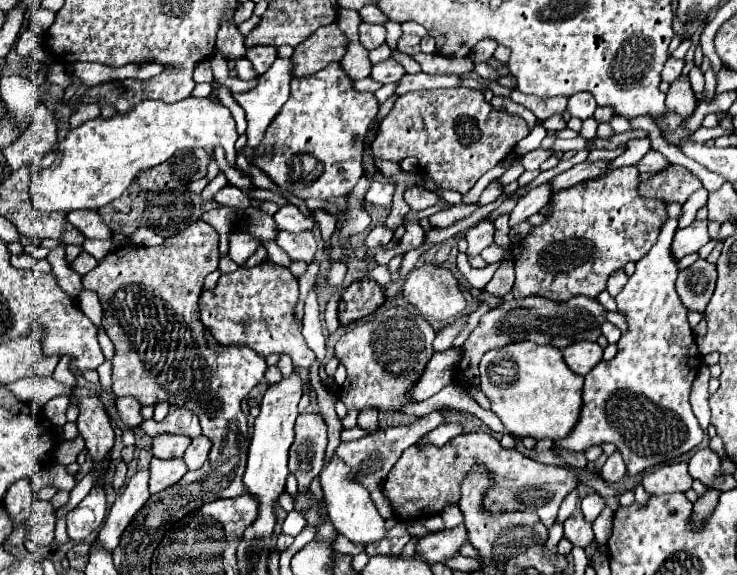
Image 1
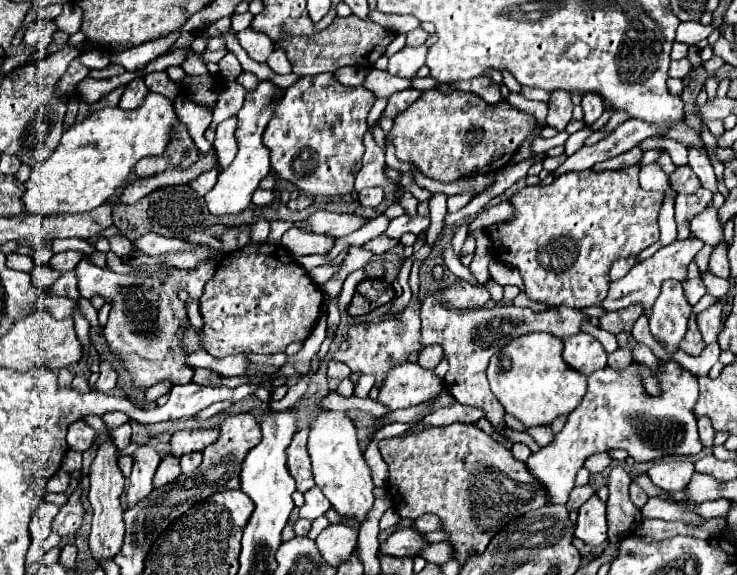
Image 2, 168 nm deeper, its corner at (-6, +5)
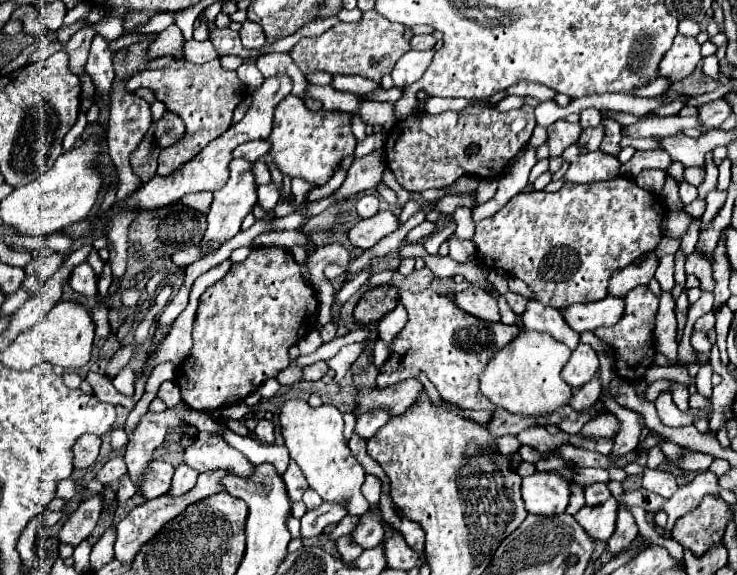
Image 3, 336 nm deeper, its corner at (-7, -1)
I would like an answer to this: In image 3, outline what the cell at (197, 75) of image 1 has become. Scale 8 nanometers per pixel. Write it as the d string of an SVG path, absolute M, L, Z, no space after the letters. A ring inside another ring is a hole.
M169 25L165 31L161 31L157 35L157 39L153 41L151 49L149 49L149 57L157 55L167 55L167 53L177 55L177 59L183 61L183 33L177 25Z

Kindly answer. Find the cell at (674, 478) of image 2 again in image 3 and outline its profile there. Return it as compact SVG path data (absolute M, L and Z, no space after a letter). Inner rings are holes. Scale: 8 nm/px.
M645 469L643 489L653 491L653 493L669 499L677 489L677 479L673 473L663 471L663 469Z

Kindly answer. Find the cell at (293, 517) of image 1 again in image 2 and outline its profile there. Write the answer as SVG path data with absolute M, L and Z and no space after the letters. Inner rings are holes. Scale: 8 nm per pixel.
M318 487L306 491L304 497L306 497L306 501L300 507L300 517L304 517L304 519L314 521L314 519L318 519L320 515L324 515L330 509L330 501L322 495L322 491Z

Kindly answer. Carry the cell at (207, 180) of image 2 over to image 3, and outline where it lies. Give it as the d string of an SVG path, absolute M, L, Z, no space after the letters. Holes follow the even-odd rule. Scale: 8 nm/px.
M209 191L189 193L189 195L185 195L183 205L187 205L189 209L195 209L195 211L207 215L207 209L209 209L209 205L211 205L211 193L209 193Z

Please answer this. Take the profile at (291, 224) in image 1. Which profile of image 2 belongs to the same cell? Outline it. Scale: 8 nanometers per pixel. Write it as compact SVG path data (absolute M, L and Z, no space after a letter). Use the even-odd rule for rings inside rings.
M316 211L304 223L312 233L322 233L322 235L330 235L338 239L338 237L344 237L356 231L366 221L360 215L340 215L340 213L330 213L330 211Z

